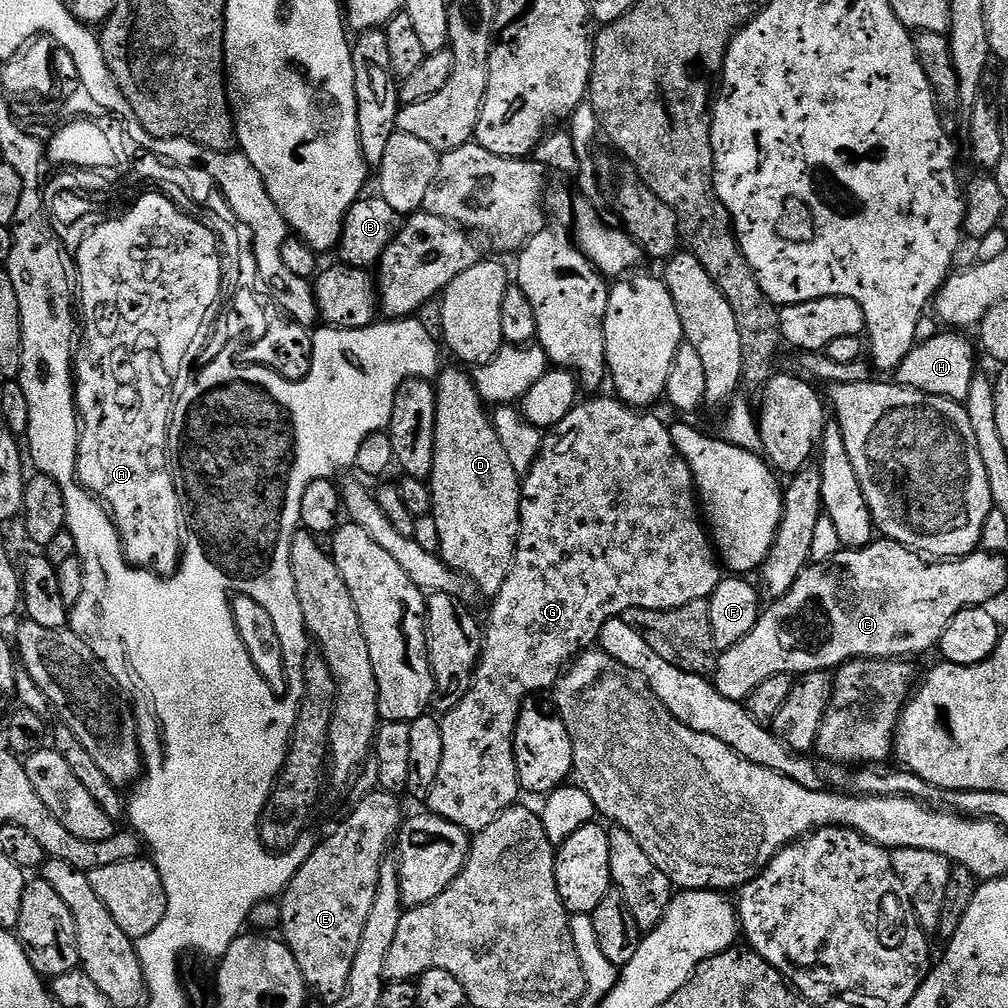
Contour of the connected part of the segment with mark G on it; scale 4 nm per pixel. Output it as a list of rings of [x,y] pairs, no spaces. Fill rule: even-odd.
[[[605,394],[597,395],[595,398],[588,398],[588,401],[577,403],[570,410],[570,414],[566,414],[566,418],[562,418],[562,422],[558,422],[551,428],[551,430],[543,437],[540,445],[540,453],[538,458],[533,462],[532,468],[523,477],[520,485],[520,533],[518,534],[518,542],[516,543],[516,557],[512,563],[512,569],[510,574],[506,578],[506,582],[502,586],[502,590],[491,601],[492,604],[492,617],[489,618],[488,624],[486,620],[486,631],[483,633],[484,646],[480,649],[480,662],[476,666],[476,674],[472,677],[472,685],[470,690],[466,694],[466,698],[462,698],[462,702],[458,702],[458,706],[454,706],[454,710],[443,713],[440,725],[442,726],[442,766],[438,770],[438,779],[434,782],[434,790],[430,790],[426,801],[427,811],[435,814],[435,816],[441,816],[446,818],[446,822],[454,822],[454,826],[462,826],[469,834],[475,834],[486,830],[486,826],[490,826],[490,822],[494,822],[494,818],[498,818],[506,811],[507,808],[513,807],[517,803],[516,800],[519,796],[522,796],[522,789],[520,787],[520,771],[516,765],[516,751],[514,750],[514,742],[516,741],[516,723],[520,717],[520,706],[525,700],[535,697],[537,694],[544,694],[547,690],[555,689],[562,673],[575,661],[576,657],[581,652],[591,649],[593,645],[600,639],[600,631],[602,626],[606,626],[608,620],[615,620],[623,617],[624,613],[630,611],[631,608],[645,608],[646,610],[666,610],[667,608],[681,608],[686,606],[690,602],[695,600],[707,600],[712,595],[712,591],[718,587],[722,579],[722,564],[718,559],[718,553],[714,547],[713,541],[710,539],[710,532],[703,523],[702,512],[698,507],[698,495],[697,484],[690,466],[685,462],[682,454],[674,446],[674,441],[671,438],[671,430],[667,423],[663,424],[656,416],[651,416],[651,411],[641,410],[639,408],[632,408],[629,404],[625,404],[623,400],[619,398],[613,398],[611,395],[604,396]]]

